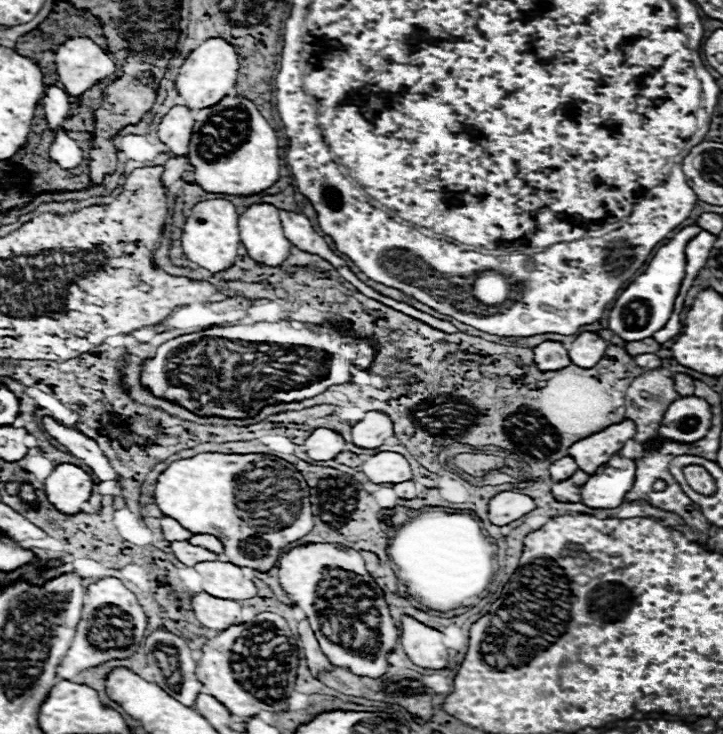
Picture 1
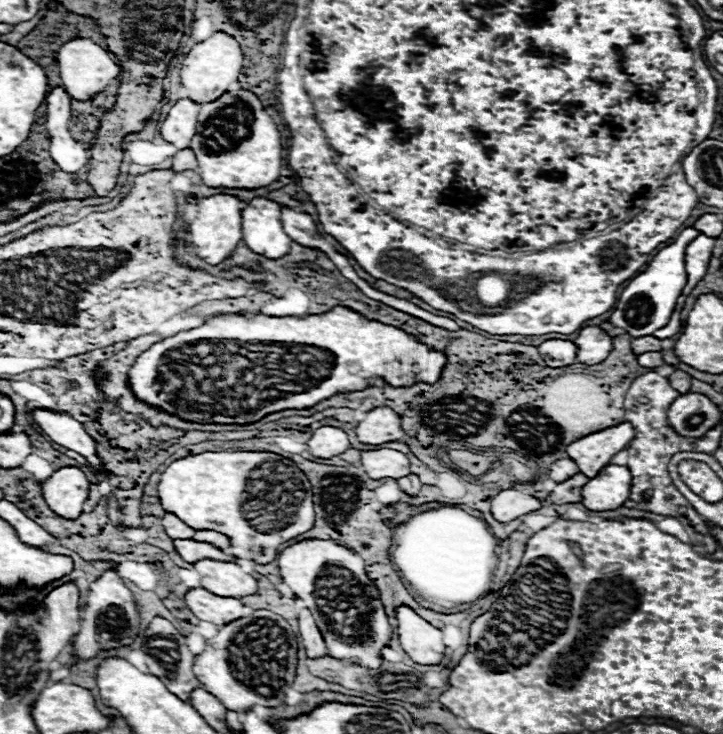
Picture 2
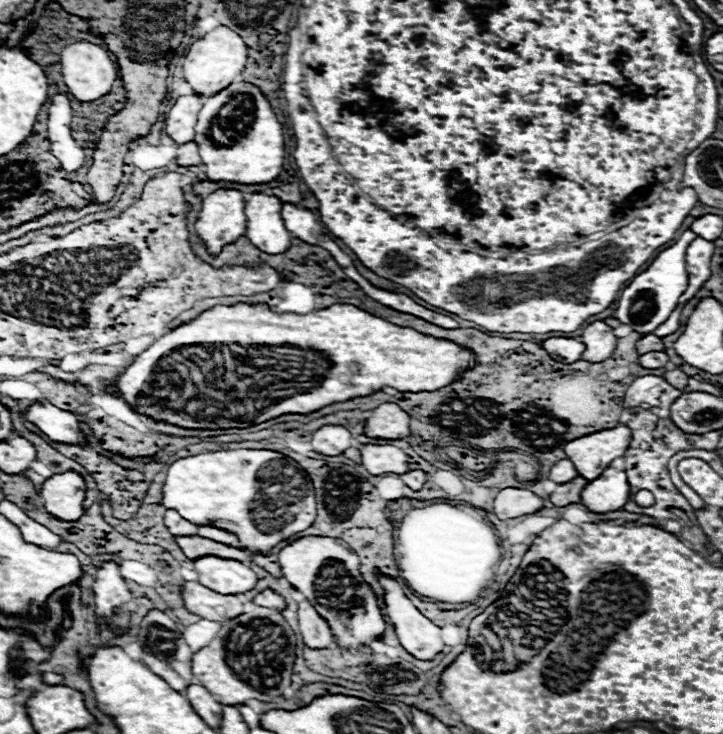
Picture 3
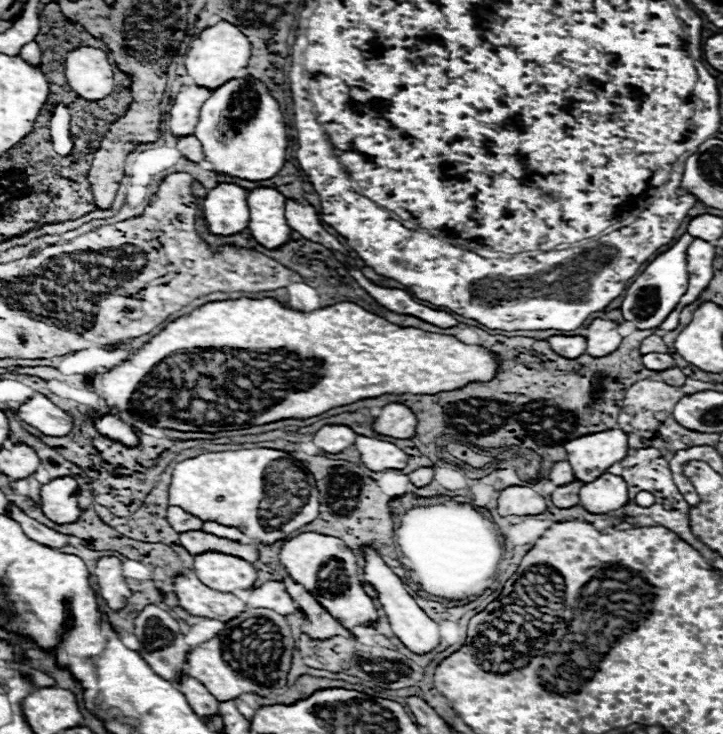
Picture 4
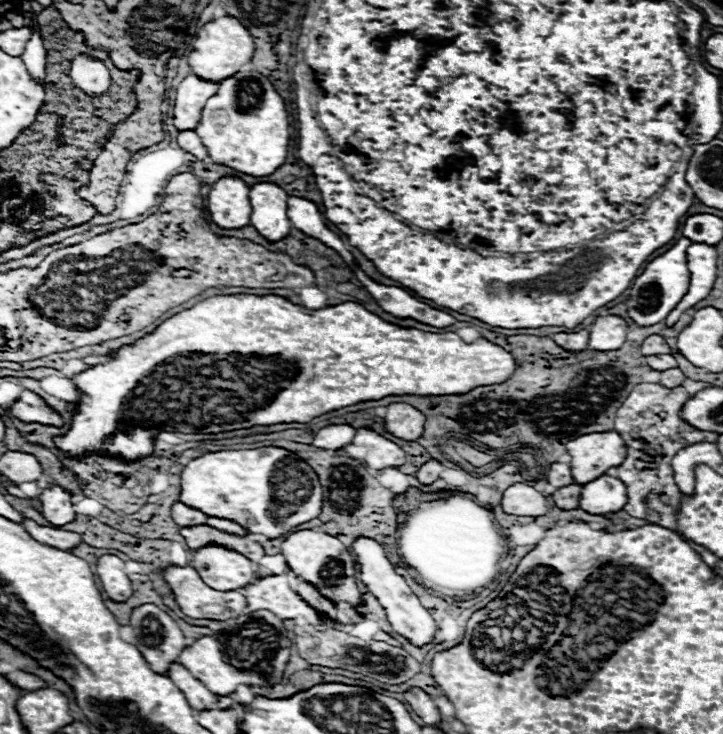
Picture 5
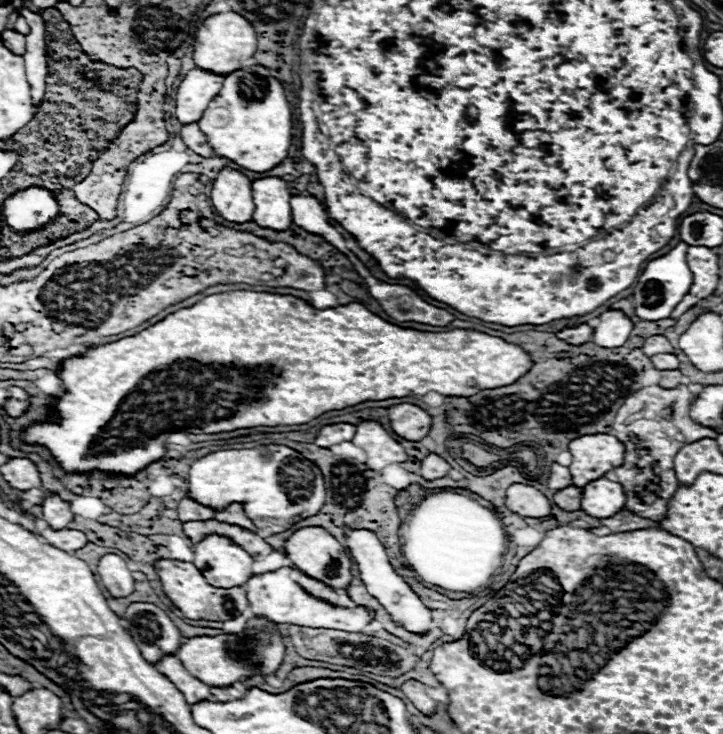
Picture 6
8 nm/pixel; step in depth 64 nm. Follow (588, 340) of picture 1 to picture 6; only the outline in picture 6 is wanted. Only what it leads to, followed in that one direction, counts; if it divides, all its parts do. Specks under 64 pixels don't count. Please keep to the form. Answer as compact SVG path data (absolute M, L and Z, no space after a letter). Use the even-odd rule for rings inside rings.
M608 310L598 316L592 342L602 348L618 348L628 340L632 328L634 324L628 316L624 316L620 310Z

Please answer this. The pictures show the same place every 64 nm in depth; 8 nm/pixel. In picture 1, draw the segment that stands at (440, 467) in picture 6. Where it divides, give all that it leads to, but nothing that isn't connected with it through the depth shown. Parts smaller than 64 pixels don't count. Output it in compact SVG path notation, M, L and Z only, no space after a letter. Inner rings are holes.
M400 482L400 484L394 486L394 490L396 490L396 496L404 498L404 500L412 500L416 496L412 482Z

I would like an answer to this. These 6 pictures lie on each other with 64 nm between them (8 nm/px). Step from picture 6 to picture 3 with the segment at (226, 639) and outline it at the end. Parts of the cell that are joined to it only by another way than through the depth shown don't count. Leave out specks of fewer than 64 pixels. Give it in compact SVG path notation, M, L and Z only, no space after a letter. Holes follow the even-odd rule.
M256 606L252 612L246 612L222 624L216 638L192 656L192 674L216 698L216 702L224 706L240 706L246 704L248 700L272 702L274 698L282 696L284 690L292 684L294 660L296 660L296 636L288 626L288 622L280 616L280 612Z

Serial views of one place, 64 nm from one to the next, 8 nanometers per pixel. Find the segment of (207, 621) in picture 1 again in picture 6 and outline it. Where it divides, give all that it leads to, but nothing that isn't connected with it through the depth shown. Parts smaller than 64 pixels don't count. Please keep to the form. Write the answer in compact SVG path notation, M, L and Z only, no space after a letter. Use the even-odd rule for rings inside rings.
M158 560L156 562L156 572L162 582L164 594L172 600L172 604L192 620L216 620L224 622L230 618L240 616L248 608L248 598L246 590L242 586L236 588L214 588L206 584L204 576L192 562L176 562L176 560Z

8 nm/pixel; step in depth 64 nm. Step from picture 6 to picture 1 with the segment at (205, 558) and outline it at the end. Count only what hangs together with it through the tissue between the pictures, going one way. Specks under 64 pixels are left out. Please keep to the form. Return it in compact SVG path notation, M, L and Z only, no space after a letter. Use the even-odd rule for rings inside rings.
M198 562L196 572L202 576L202 590L214 598L248 600L256 596L256 586L244 572L230 562Z

